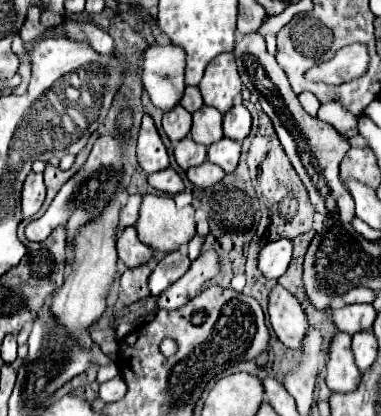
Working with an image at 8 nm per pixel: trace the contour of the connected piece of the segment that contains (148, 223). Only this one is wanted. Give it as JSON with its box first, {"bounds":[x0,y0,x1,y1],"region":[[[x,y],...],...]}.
{"bounds":[136,194,196,252],"region":[[[144,194],[142,198],[142,206],[140,206],[140,216],[136,222],[136,230],[138,230],[138,238],[152,246],[154,250],[160,252],[174,252],[180,246],[188,244],[190,238],[196,234],[196,222],[194,222],[194,208],[186,206],[186,208],[176,208],[172,196],[164,196],[164,194]]]}

